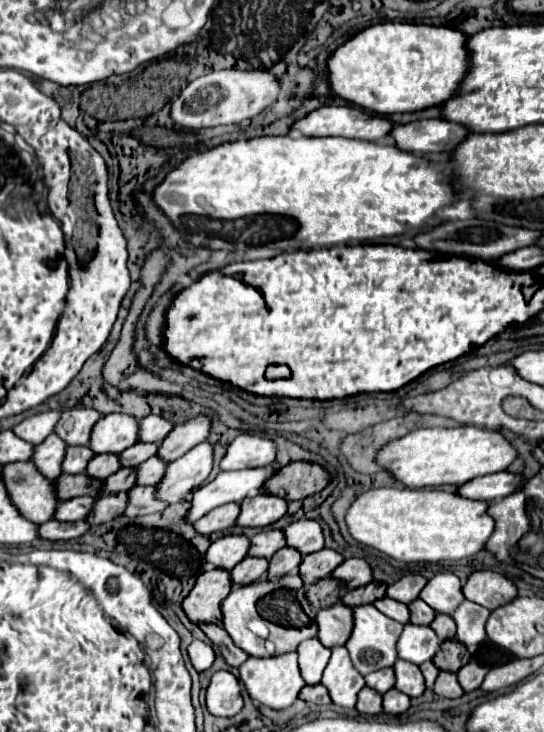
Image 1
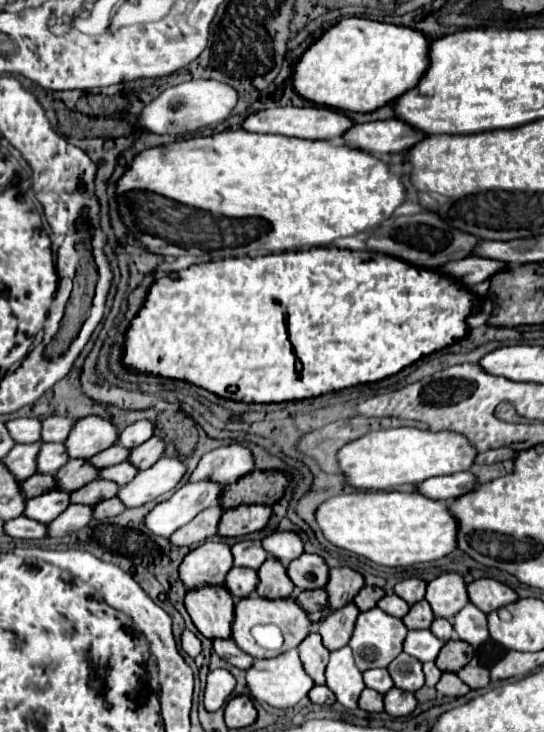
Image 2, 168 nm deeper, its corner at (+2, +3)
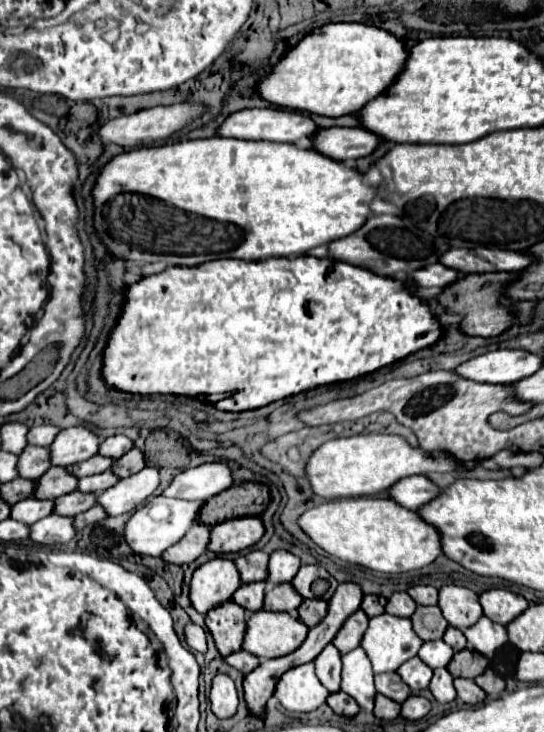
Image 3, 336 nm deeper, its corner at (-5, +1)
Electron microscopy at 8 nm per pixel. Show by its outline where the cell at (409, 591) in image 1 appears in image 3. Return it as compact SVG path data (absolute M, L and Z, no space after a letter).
M413 586L407 590L417 604L437 604L439 592L433 586Z

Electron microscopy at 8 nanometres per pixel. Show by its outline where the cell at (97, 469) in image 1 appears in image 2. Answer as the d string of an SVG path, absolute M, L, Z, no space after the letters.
M70 460L64 468L60 468L56 478L60 478L60 490L74 492L74 490L86 486L88 482L96 480L98 474L100 474L100 470L96 466L92 466L88 460Z

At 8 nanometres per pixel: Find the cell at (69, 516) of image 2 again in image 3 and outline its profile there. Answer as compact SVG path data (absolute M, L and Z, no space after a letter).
M51 514L29 526L29 538L45 546L69 542L73 536L75 536L75 528L71 526L71 518L63 518L57 514Z

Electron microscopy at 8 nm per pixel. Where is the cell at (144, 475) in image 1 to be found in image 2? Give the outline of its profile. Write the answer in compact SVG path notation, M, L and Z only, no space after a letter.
M124 462L124 464L116 464L116 466L112 466L112 468L104 468L104 470L100 470L100 478L112 480L112 482L124 486L124 484L132 482L134 476L136 476L138 472L140 472L140 470L138 470L132 462Z

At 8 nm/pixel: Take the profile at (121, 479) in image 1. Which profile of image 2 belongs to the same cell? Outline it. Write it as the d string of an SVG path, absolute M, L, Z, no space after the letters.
M98 478L98 480L86 484L84 488L74 490L72 492L72 504L90 504L90 506L94 506L94 504L106 500L106 498L114 498L118 494L118 490L120 490L120 486L116 482Z

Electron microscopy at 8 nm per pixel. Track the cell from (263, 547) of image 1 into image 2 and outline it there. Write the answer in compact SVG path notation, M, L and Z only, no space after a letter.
M240 540L232 546L232 556L236 566L258 570L268 558L268 552L262 548L262 540Z

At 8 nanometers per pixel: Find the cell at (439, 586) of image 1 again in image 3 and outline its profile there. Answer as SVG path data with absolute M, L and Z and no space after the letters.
M453 584L439 590L439 608L443 610L445 620L459 630L467 630L483 616L479 596L469 588Z

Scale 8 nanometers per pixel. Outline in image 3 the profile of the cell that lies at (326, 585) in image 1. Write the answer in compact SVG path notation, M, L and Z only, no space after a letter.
M321 598L303 600L301 606L297 608L297 612L299 612L299 620L305 626L313 628L313 626L317 626L325 618L325 614L327 614L327 602L323 602Z

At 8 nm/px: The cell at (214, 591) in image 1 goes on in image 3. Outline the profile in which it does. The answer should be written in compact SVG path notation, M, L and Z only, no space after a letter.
M233 600L211 610L211 614L205 618L205 624L223 658L243 648L243 636L247 628L245 610L241 606L235 606Z

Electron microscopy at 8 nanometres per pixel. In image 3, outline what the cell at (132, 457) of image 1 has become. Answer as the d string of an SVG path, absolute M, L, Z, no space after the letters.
M95 454L95 456L91 456L91 458L85 460L85 462L67 466L65 470L67 470L69 474L73 474L75 478L85 478L85 476L93 476L93 474L101 474L101 472L109 470L109 468L111 468L111 462L113 462L111 458L103 458L103 456Z

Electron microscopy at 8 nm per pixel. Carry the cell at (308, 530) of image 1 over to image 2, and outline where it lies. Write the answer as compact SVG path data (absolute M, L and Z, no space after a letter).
M272 532L262 540L262 544L268 556L282 560L282 564L292 562L304 552L304 540L298 532Z

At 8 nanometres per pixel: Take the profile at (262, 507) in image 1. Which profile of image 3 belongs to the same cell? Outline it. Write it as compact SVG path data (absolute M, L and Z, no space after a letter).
M257 516L235 518L211 528L211 540L207 550L213 554L229 554L251 548L263 536L263 524Z

